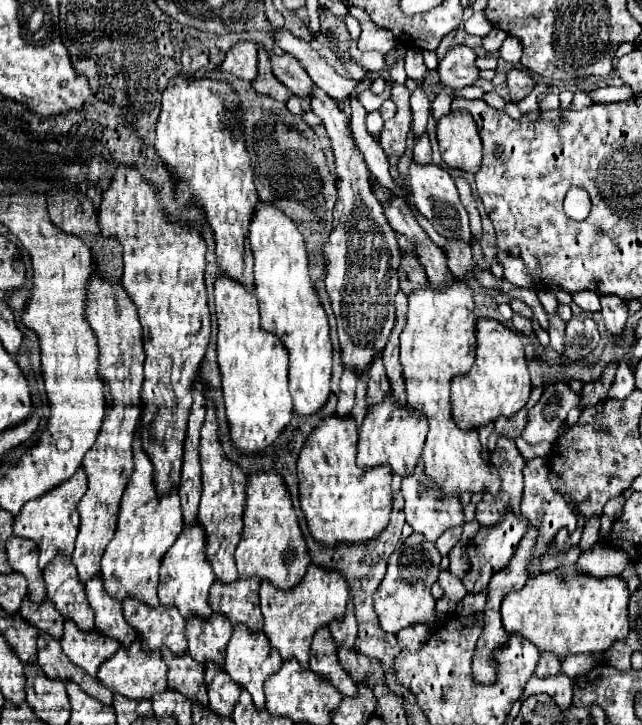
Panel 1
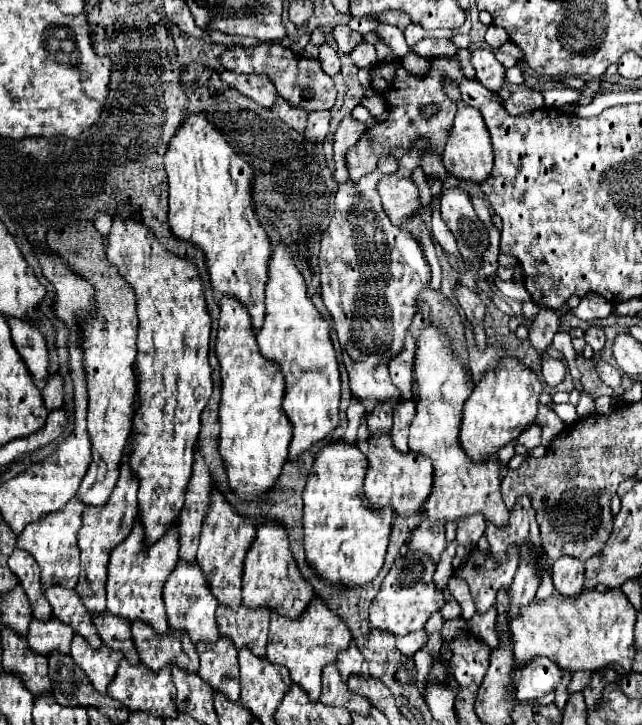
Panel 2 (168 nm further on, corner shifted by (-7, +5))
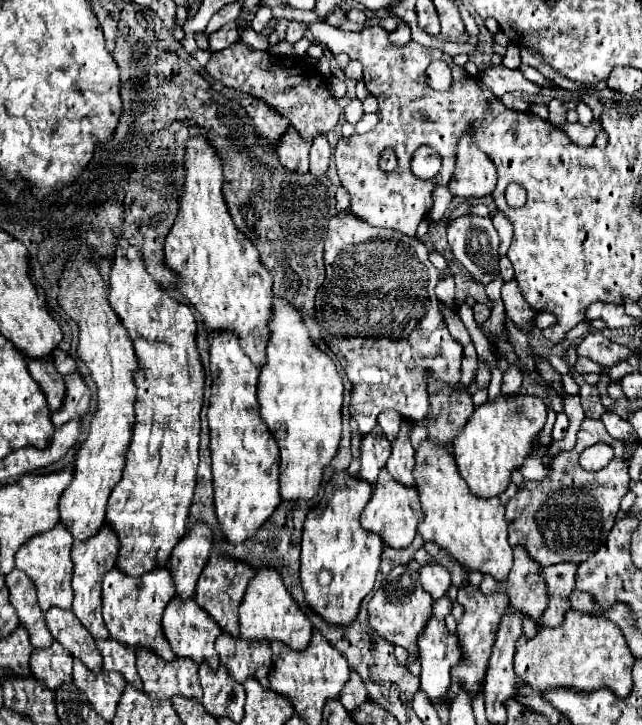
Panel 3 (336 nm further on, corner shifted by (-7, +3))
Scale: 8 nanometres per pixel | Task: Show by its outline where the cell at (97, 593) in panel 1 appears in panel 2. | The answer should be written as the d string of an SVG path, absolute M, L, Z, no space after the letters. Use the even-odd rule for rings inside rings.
M105 613L105 615L97 615L97 619L93 619L93 625L105 647L109 647L113 651L123 651L125 659L131 665L139 663L139 655L135 651L133 639L131 639L129 621L117 619L117 617L111 617L109 613Z

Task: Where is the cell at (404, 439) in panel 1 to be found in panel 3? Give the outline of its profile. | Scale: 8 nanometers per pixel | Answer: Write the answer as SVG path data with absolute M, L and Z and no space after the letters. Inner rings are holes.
M381 469L377 485L373 487L369 505L363 509L361 513L361 525L367 531L379 533L385 541L385 545L391 545L395 549L401 547L409 547L411 541L417 535L417 525L419 521L423 521L423 507L419 503L419 489L415 485L401 485L399 481L393 481L393 477L389 477L387 469Z

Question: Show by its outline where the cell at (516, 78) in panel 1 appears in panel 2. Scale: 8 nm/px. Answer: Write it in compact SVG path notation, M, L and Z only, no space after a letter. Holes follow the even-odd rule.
M521 89L517 93L511 93L511 97L505 101L505 109L511 115L527 113L531 109L541 109L543 107L543 95L537 89Z

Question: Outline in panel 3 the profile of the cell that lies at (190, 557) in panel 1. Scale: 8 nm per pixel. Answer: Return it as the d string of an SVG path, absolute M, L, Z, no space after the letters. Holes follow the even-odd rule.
M175 595L173 601L169 601L169 605L165 607L165 613L163 613L163 633L175 655L191 657L195 663L207 661L213 669L219 665L219 657L215 651L215 639L221 633L221 627L211 617L207 617L205 609L201 609L197 605L197 601L193 601L193 597L179 599Z

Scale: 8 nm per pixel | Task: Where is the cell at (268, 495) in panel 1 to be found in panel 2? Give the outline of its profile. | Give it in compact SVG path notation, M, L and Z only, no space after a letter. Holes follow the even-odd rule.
M277 523L259 525L257 539L245 557L241 605L253 607L253 609L267 607L271 611L277 611L279 615L285 615L289 619L297 619L307 609L311 599L313 599L313 589L301 577L301 571L297 569L297 565L293 561L285 527L281 527Z

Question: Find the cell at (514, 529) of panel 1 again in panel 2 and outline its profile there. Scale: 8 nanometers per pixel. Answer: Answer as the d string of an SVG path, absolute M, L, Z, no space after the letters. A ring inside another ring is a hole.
M473 549L469 561L455 571L459 579L467 581L477 613L485 613L489 607L493 607L497 593L513 583L513 575L519 565L517 561L517 551L509 551L509 563L497 565L493 559L489 559L489 551L481 553L479 549Z

